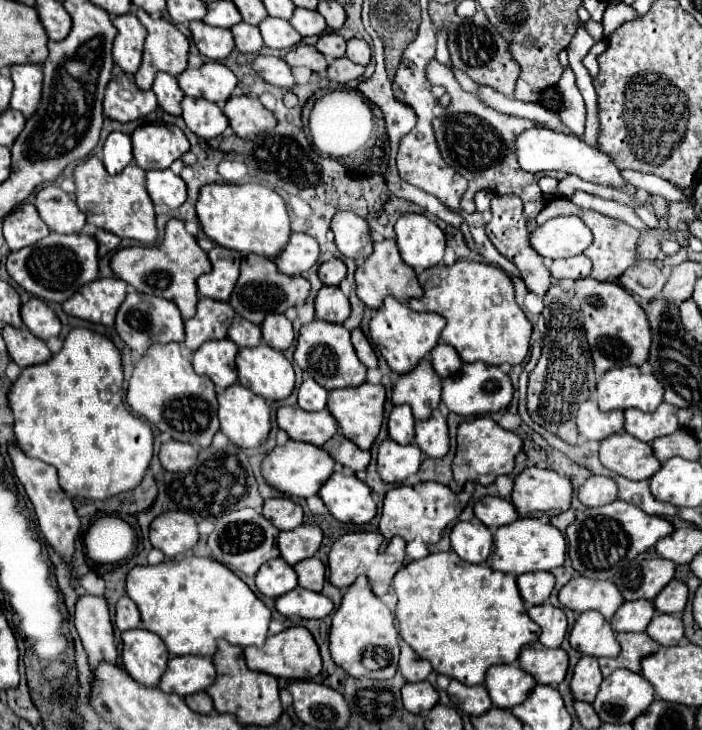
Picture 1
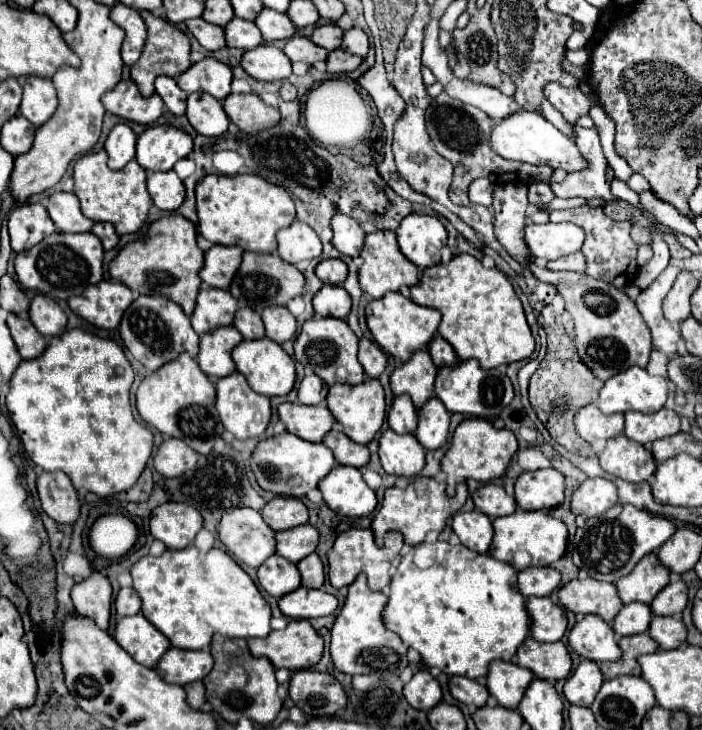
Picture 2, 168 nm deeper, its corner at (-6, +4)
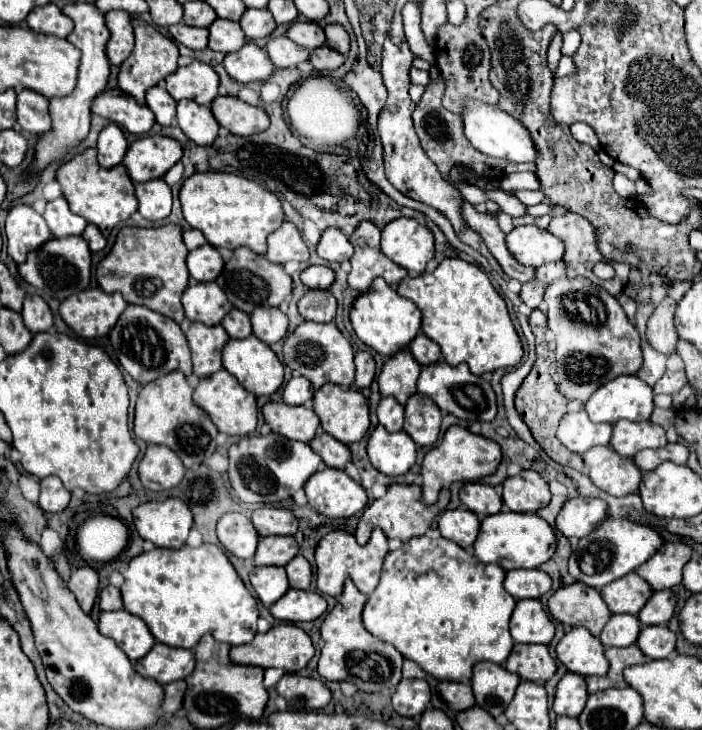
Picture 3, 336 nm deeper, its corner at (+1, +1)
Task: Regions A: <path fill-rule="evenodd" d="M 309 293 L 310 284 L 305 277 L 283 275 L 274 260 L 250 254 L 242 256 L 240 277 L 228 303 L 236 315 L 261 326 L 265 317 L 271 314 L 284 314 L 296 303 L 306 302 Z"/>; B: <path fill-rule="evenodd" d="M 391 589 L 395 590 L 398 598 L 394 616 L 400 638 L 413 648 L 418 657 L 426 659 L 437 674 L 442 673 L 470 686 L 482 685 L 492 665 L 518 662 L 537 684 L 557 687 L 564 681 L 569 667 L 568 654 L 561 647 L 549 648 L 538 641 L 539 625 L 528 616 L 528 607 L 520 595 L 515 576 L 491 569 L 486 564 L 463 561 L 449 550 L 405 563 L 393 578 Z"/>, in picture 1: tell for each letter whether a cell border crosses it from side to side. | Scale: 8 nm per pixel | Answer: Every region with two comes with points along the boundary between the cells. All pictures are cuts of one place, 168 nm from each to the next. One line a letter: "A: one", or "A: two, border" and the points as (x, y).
A: one
B: two, border (537, 640), (527, 644), (520, 651), (517, 657), (518, 661)

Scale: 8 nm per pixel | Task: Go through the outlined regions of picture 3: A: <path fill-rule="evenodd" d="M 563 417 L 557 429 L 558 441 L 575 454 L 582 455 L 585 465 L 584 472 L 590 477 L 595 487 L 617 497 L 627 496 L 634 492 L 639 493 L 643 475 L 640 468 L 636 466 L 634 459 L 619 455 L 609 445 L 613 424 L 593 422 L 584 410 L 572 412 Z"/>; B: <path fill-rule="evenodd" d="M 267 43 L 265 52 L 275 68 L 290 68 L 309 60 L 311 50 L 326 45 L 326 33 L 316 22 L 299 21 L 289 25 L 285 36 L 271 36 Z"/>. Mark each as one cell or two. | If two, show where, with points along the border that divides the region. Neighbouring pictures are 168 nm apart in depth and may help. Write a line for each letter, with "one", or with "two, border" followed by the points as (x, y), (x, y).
A: two, border (608, 445), (594, 445), (582, 455)
B: two, border (285, 36), (307, 47), (310, 51)

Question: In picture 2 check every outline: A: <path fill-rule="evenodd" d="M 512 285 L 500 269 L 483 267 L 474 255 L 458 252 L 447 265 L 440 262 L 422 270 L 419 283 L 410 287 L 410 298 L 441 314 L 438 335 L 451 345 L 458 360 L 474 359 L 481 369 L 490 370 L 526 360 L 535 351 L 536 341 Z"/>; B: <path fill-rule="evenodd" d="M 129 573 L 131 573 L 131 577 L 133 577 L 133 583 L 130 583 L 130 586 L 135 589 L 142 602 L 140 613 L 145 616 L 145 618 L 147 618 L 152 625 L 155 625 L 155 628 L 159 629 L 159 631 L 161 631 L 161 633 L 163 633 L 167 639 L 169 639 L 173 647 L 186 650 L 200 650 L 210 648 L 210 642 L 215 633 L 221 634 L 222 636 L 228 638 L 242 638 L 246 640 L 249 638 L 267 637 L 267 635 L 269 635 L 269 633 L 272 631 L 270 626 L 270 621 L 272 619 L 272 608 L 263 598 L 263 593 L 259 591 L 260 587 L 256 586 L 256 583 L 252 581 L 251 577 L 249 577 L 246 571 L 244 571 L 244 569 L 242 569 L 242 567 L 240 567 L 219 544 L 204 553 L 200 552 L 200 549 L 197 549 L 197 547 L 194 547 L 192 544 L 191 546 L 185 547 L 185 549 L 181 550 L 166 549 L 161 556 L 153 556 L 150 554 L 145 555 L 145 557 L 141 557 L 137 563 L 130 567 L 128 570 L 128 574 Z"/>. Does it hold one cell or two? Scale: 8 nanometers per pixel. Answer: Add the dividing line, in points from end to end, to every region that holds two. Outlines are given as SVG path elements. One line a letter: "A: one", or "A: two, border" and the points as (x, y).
A: one
B: one

